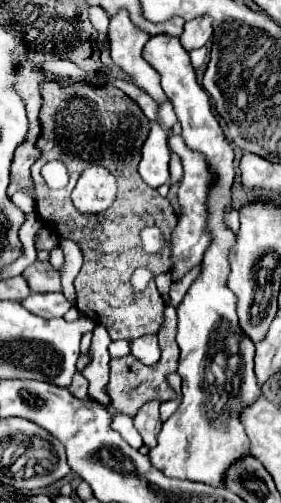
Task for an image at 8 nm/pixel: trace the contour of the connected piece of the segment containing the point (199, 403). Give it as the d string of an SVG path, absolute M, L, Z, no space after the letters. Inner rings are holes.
M168 35L150 37L150 41L144 45L142 55L162 77L162 89L168 95L170 103L174 105L176 117L182 125L184 143L204 157L206 167L212 173L212 187L208 191L208 201L206 201L206 229L212 237L210 247L204 253L202 271L200 271L198 279L190 285L186 297L176 307L176 313L178 313L176 341L180 347L178 375L182 377L182 403L176 409L176 413L162 425L162 429L158 433L158 445L154 449L150 449L148 457L150 457L150 463L154 467L158 467L158 471L162 471L164 475L170 475L174 479L190 479L190 481L200 481L200 483L208 483L208 485L222 485L222 477L224 477L226 467L232 461L236 461L238 457L248 453L248 437L244 433L244 427L238 421L238 411L240 411L240 407L244 407L246 403L252 403L260 395L260 389L258 389L256 377L254 377L254 343L242 333L242 329L238 325L238 317L236 317L236 301L238 299L226 287L226 275L230 273L230 261L228 261L230 259L230 247L234 247L234 239L236 239L236 233L232 233L232 229L224 221L226 215L230 213L230 189L232 189L232 181L234 181L234 151L232 151L230 143L226 141L218 119L212 115L210 97L198 85L196 73L190 65L190 57L182 49L180 39L168 37ZM214 359L218 359L218 367L224 369L224 373L218 375L218 379L220 379L220 405L224 401L222 409L218 407L216 397L206 395L206 383L208 383L208 375L212 375L210 365Z

